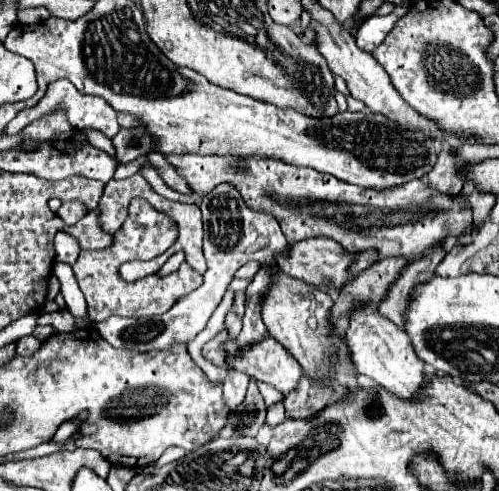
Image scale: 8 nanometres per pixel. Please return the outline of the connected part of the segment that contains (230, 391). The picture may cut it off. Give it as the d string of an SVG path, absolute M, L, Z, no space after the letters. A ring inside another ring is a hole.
M232 371L228 375L228 379L223 384L223 398L224 403L228 405L230 413L234 413L234 409L238 409L244 401L244 395L246 395L246 387L248 387L248 381L250 377L246 373L238 373L238 371Z

